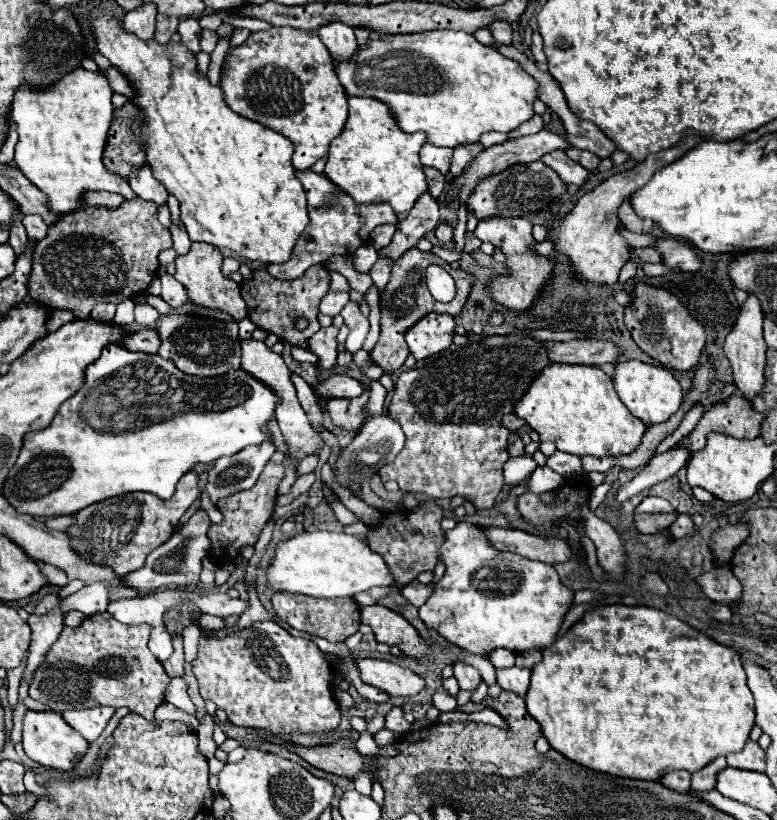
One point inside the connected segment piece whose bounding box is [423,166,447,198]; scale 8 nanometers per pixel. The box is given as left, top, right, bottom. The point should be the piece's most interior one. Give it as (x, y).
(436, 182)

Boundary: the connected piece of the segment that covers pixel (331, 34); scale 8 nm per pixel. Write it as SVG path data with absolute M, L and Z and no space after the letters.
M325 24L325 28L319 28L317 32L335 60L351 58L357 50L353 28L349 28L347 24Z

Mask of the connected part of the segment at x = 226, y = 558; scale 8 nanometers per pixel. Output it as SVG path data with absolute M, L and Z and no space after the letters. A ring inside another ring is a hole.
M267 462L265 470L261 472L257 484L251 490L245 492L237 492L227 500L221 500L217 504L217 508L223 512L223 522L221 524L211 524L209 528L209 538L211 538L211 558L217 564L227 564L233 562L239 556L239 550L247 544L255 544L259 538L259 532L263 530L265 522L271 518L273 508L275 508L275 500L277 500L277 486L281 482L281 478L285 476L285 468L283 464L273 464Z

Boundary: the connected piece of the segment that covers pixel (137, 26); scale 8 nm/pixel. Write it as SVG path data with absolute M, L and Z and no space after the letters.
M143 4L137 10L125 14L123 28L141 40L151 40L153 32L155 32L155 16L157 16L157 6Z

